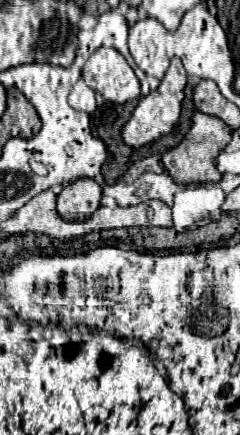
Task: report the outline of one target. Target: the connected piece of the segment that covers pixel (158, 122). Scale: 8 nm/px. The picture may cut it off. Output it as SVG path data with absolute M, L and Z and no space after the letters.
M172 58L170 62L170 68L166 70L158 90L150 92L148 96L140 98L138 106L134 108L130 120L126 122L126 126L122 128L122 142L128 144L130 148L140 148L160 136L166 136L172 132L174 124L178 122L180 118L180 102L184 98L184 86L186 86L186 70L180 62L180 58Z

